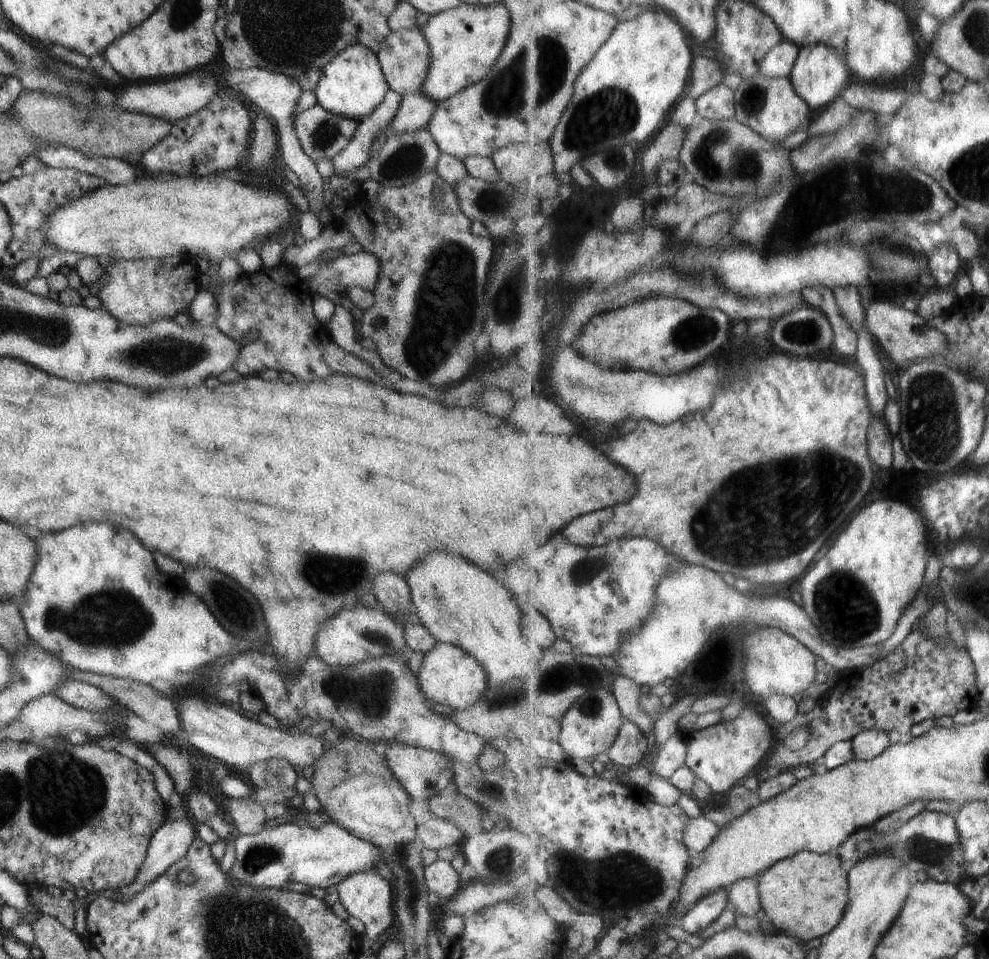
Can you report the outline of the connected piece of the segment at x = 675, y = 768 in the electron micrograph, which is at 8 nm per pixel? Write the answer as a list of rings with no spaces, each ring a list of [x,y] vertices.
[[[679,731],[662,746],[654,762],[653,776],[670,780],[682,767],[686,766],[689,743]]]

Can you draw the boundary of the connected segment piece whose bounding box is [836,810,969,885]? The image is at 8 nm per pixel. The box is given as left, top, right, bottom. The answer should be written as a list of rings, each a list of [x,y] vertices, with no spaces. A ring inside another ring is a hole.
[[[925,810],[916,816],[906,826],[894,830],[894,832],[880,832],[878,828],[862,828],[850,840],[846,840],[837,850],[837,854],[844,862],[844,872],[850,872],[856,864],[866,858],[874,858],[880,854],[892,854],[898,858],[906,870],[916,872],[925,870],[930,878],[938,882],[949,882],[955,885],[961,884],[968,879],[966,872],[966,856],[962,846],[962,836],[956,824],[957,818],[950,814],[939,813],[932,810]]]

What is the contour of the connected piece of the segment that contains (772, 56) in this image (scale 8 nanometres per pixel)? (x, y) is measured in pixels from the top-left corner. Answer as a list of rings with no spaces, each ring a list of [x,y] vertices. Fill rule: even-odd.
[[[788,40],[774,45],[767,49],[767,58],[764,59],[760,72],[772,78],[791,78],[801,50],[798,44]]]

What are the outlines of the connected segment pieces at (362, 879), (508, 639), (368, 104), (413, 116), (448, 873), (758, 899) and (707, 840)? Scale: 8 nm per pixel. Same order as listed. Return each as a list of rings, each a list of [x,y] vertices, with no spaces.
[[[364,870],[344,878],[338,886],[337,899],[347,910],[349,916],[358,918],[365,926],[365,936],[370,940],[377,940],[378,936],[395,924],[393,884],[382,877],[376,870]]]
[[[432,550],[406,574],[411,604],[420,622],[437,641],[468,652],[484,670],[489,686],[504,686],[512,678],[540,674],[547,649],[538,640],[532,644],[520,632],[522,612],[511,592],[492,576],[464,558]]]
[[[353,44],[341,50],[322,68],[321,74],[316,89],[313,90],[317,103],[330,114],[344,116],[356,122],[370,116],[391,89],[386,84],[386,76],[382,72],[378,56],[362,44]]]
[[[416,91],[414,94],[407,94],[401,97],[400,108],[392,122],[384,128],[384,132],[416,132],[416,130],[426,130],[430,124],[430,119],[436,110],[436,102],[424,96],[422,92]]]
[[[438,859],[424,868],[424,888],[441,900],[450,899],[459,888],[460,875],[449,861]]]
[[[760,877],[748,878],[730,886],[730,904],[736,906],[736,915],[756,918],[758,912],[764,908],[760,882]]]
[[[706,817],[692,819],[686,828],[686,844],[694,856],[694,863],[702,862],[708,848],[716,842],[716,838],[722,834],[722,828],[718,822],[713,822]]]

